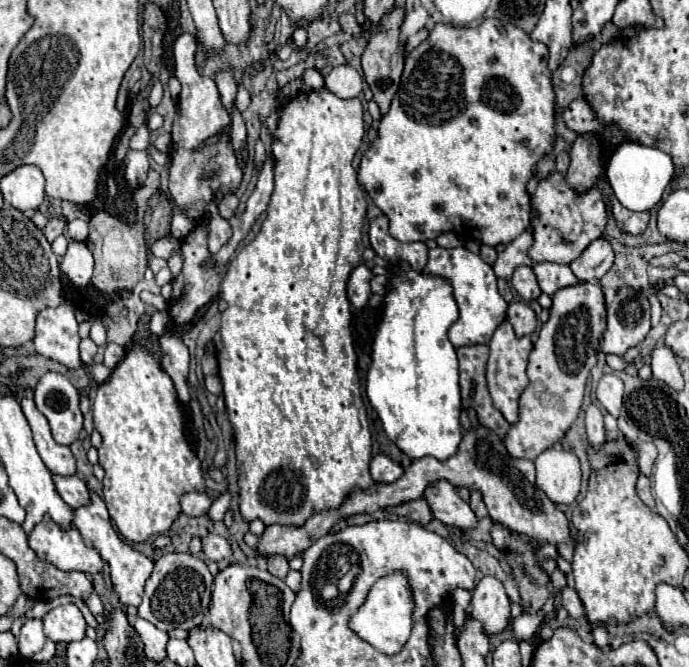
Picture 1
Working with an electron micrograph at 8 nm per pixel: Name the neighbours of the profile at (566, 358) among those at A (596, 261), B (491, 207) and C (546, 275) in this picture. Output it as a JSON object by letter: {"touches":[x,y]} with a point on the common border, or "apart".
{"A":{"touches":[588,281]},"B":"apart","C":{"touches":[565,287]}}

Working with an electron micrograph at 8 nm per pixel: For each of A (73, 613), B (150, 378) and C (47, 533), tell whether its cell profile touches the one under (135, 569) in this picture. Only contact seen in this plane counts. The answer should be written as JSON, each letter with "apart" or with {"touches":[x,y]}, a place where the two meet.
{"A":"apart","B":{"touches":[112,522]},"C":{"touches":[87,545]}}

